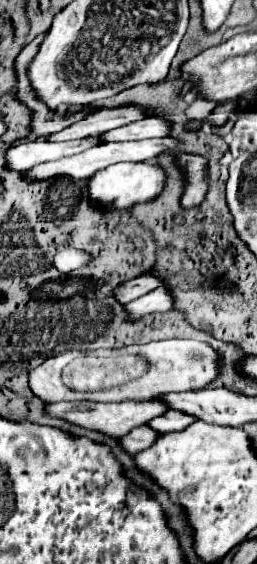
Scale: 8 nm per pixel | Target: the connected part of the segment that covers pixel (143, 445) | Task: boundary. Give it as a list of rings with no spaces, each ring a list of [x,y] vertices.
[[[140,425],[140,427],[132,429],[128,435],[124,435],[124,437],[120,439],[120,443],[122,443],[122,447],[124,447],[130,455],[136,455],[136,453],[140,453],[142,449],[148,449],[150,445],[154,445],[156,437],[160,437],[158,431],[150,429],[148,425]]]

